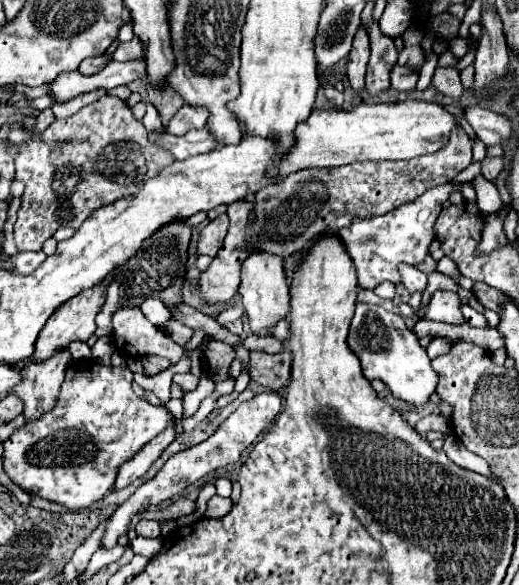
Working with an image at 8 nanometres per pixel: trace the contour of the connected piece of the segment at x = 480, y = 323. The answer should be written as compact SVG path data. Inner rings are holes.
M467 305L467 309L463 309L463 315L465 315L465 319L467 319L467 323L469 323L471 327L483 327L483 329L489 327L485 315L479 313L479 311L475 311L475 309L471 309L469 305Z

